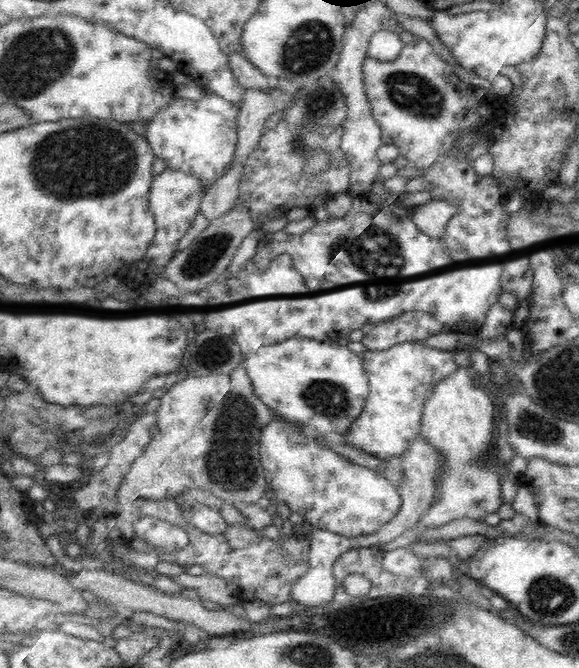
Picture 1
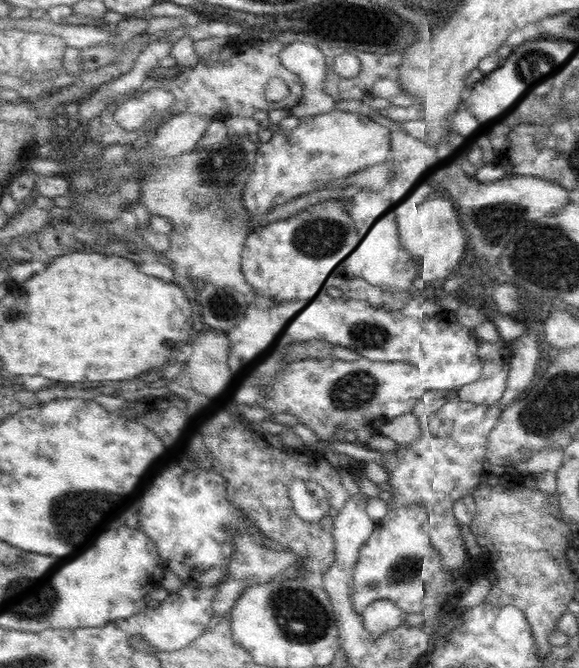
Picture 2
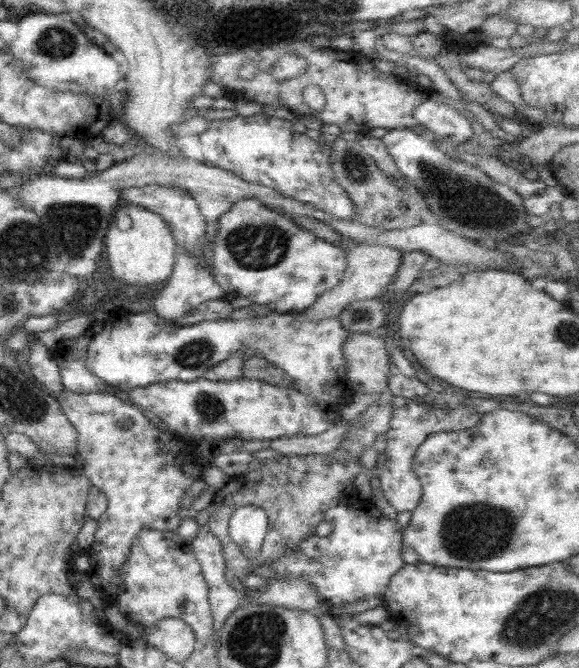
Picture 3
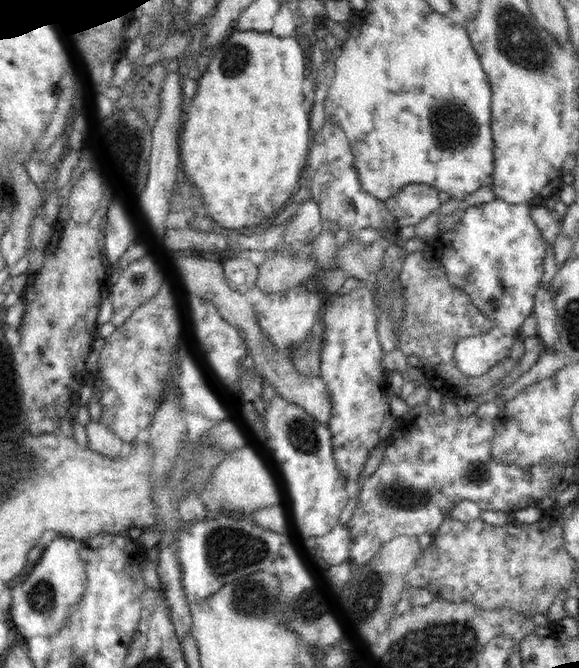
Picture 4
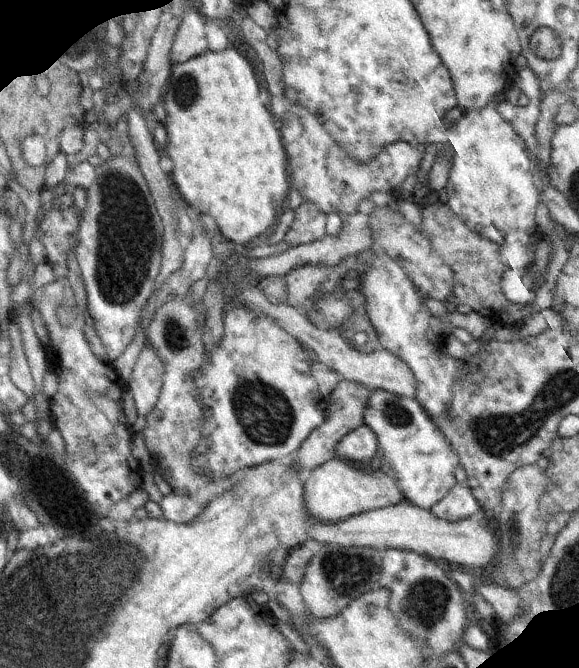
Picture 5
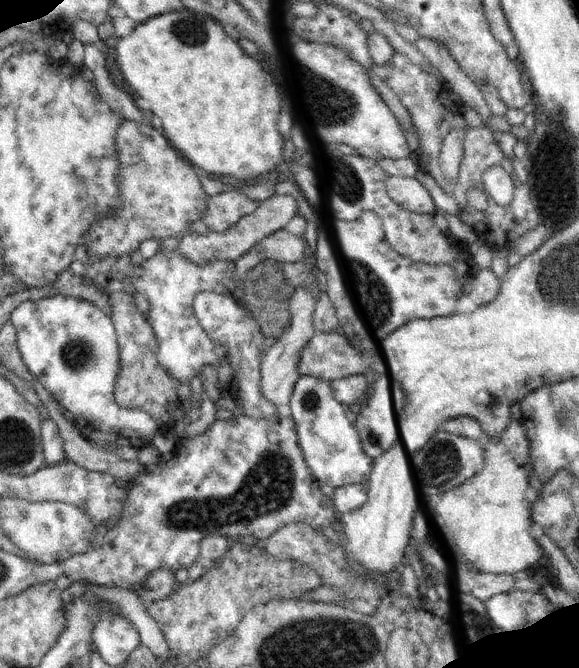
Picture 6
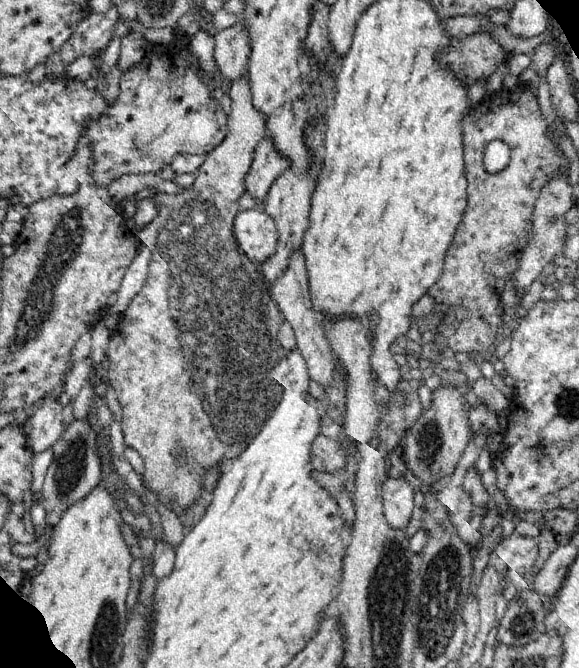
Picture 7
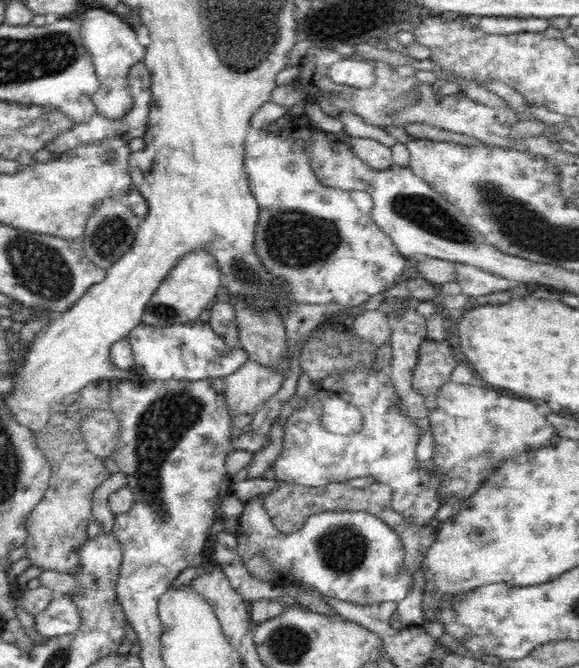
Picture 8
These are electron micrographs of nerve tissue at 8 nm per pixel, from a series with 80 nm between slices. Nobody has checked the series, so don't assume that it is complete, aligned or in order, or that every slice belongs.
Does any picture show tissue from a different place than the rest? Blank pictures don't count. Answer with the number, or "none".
7

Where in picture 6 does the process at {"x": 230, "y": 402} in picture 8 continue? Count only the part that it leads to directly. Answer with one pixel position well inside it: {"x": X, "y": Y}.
{"x": 278, "y": 376}

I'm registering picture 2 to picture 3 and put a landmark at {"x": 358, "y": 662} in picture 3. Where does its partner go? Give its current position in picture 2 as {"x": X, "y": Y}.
{"x": 193, "y": 633}

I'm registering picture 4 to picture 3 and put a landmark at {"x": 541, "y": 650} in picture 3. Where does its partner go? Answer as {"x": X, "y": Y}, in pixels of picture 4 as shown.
{"x": 564, "y": 44}

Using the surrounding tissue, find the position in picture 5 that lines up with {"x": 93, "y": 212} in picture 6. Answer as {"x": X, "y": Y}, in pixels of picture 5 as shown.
{"x": 375, "y": 129}

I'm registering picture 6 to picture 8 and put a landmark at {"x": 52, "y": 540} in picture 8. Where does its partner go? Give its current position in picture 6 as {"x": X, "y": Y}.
{"x": 196, "y": 624}

